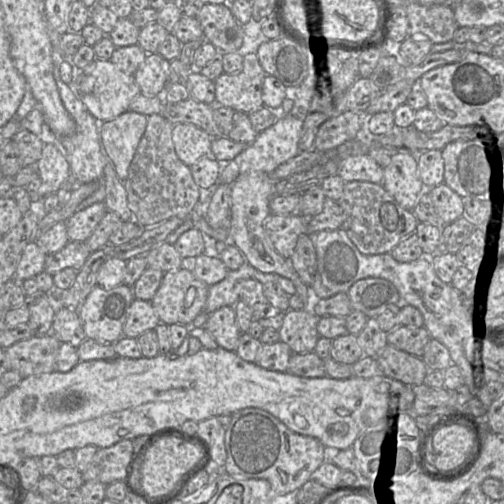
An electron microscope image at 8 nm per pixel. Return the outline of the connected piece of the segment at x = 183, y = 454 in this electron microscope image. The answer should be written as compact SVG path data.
M169 436L157 441L147 452L142 466L142 482L145 491L153 497L172 493L181 479L203 459L203 450L186 440Z

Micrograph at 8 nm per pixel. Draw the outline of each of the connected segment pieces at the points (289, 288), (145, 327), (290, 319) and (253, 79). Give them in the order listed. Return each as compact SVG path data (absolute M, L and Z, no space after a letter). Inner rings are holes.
M245 261L237 270L227 269L225 278L209 287L203 312L210 315L221 307L234 306L238 301L236 283L244 279L255 279L262 284L278 284L288 296L296 294L296 288L291 280L277 274L260 272Z
M134 298L122 334L124 337L138 338L143 333L154 330L159 323L158 315L151 302Z
M287 310L279 328L279 340L293 353L312 352L320 338L318 318L308 310Z
M257 52L244 55L239 73L223 73L214 80L215 104L250 114L262 108L263 81L266 76Z

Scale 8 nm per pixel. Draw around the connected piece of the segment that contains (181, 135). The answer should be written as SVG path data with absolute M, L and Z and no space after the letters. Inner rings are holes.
M174 124L172 139L177 156L188 166L211 155L211 144L214 138L194 124Z

